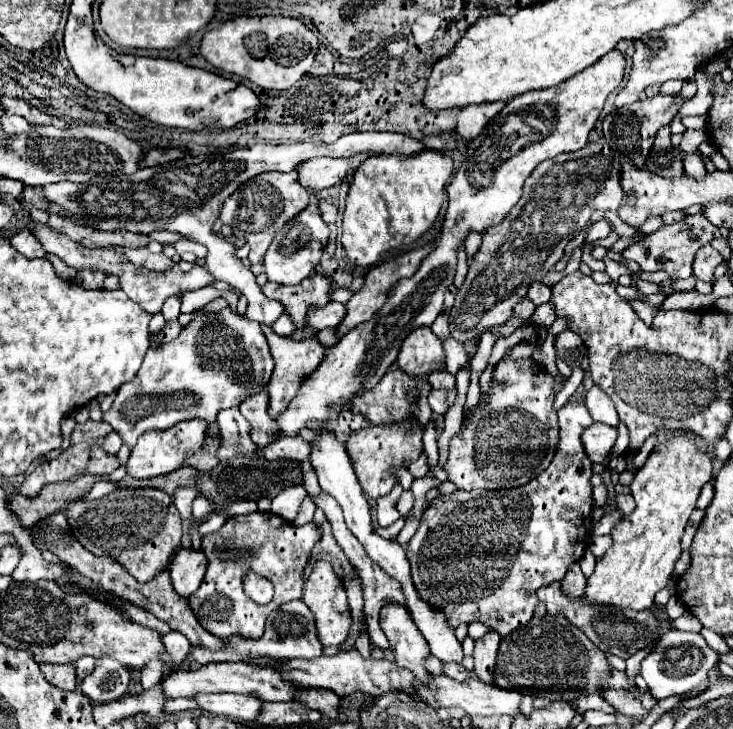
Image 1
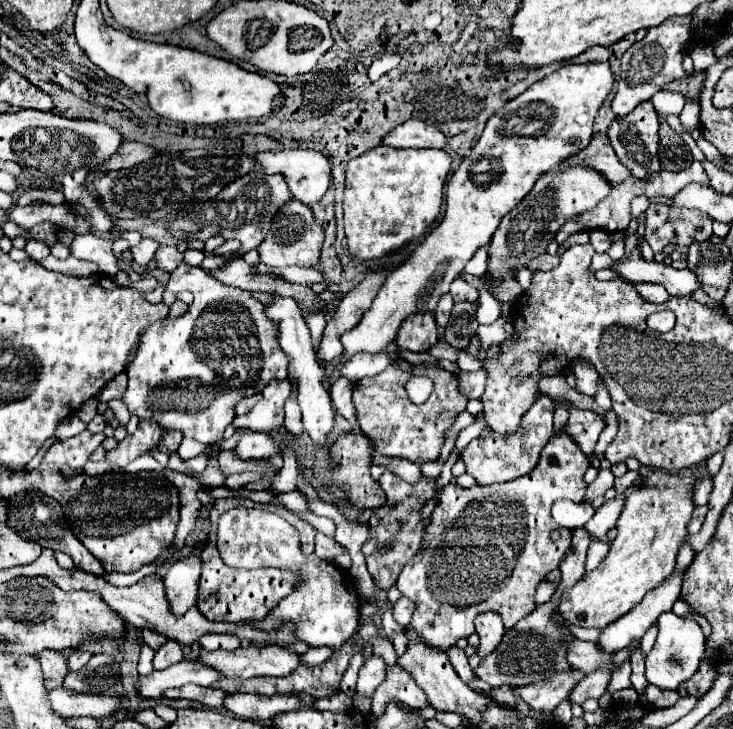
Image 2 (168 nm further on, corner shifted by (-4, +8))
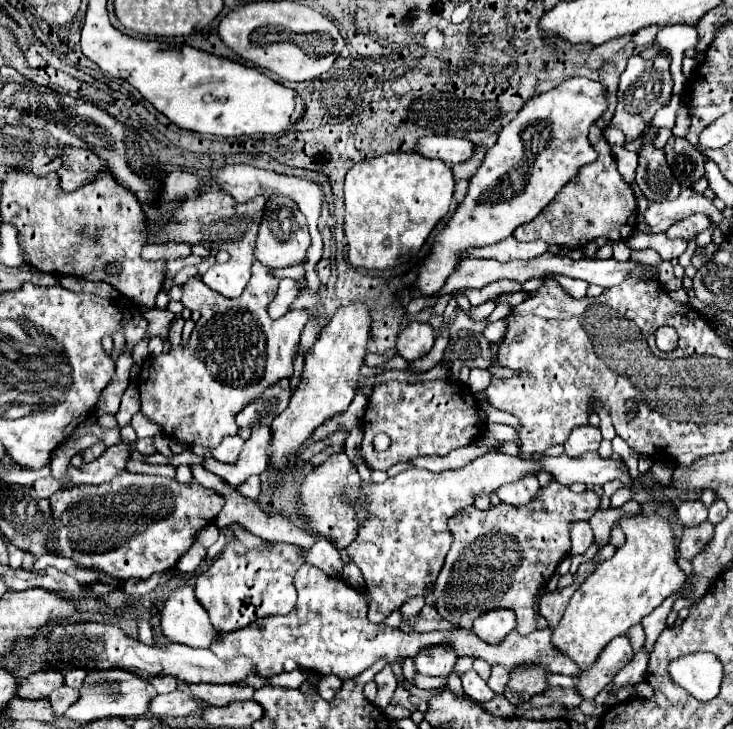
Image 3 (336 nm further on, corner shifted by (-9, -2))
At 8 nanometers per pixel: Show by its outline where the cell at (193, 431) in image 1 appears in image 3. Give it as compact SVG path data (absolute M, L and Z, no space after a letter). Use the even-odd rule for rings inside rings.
M116 444L108 448L100 458L94 462L84 462L80 468L68 468L68 486L78 484L104 484L110 482L114 476L126 470L126 462L130 460L130 448L126 444Z

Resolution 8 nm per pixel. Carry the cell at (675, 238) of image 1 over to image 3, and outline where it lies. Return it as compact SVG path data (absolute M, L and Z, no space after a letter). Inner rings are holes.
M694 214L692 218L684 218L684 222L676 222L676 226L666 230L666 238L670 238L670 240L676 240L676 238L694 240L708 226L710 226L710 222L708 222L708 218L704 218L704 214Z

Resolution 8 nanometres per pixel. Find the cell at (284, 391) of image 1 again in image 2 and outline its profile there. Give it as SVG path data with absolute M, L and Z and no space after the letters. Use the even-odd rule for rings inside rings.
M273 380L263 392L261 400L245 416L237 416L233 422L239 422L239 428L249 428L261 434L271 434L283 426L283 404L291 394L289 380Z

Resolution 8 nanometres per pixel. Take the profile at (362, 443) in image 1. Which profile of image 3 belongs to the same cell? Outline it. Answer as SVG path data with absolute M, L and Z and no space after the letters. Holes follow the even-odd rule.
M346 452L332 454L324 464L314 468L304 482L300 484L300 504L298 504L298 516L310 524L310 528L318 530L320 534L326 534L332 538L336 548L346 548L358 534L360 520L356 516L354 504L344 498L346 486L360 486L360 474L352 460L348 460ZM346 514L346 522L340 522Z

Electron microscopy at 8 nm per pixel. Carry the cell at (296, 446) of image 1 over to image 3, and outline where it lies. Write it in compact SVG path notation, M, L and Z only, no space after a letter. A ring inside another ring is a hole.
M236 434L232 438L224 438L224 442L212 450L212 456L218 460L218 462L226 462L226 464L236 464L236 458L240 454L244 446L244 440Z

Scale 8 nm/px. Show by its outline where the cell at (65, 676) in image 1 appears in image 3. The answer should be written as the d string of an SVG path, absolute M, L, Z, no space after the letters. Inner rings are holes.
M44 668L34 674L30 674L22 686L20 686L20 698L48 698L50 692L60 688L64 684L64 674L58 668Z

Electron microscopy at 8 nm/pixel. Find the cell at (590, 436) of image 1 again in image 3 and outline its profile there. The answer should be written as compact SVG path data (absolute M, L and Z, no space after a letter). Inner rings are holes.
M586 424L586 426L578 426L576 430L572 430L568 442L564 442L564 448L566 448L568 456L578 458L578 456L582 456L590 450L596 450L592 444L600 446L600 442L602 442L600 428L596 428L592 424Z

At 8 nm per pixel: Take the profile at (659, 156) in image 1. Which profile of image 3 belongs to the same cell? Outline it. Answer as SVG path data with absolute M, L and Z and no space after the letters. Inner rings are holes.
M670 136L664 152L668 166L682 188L690 188L700 176L704 176L704 156L686 138Z

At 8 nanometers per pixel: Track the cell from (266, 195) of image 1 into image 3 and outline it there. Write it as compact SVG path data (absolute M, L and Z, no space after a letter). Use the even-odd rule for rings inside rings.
M212 188L208 192L202 192L194 198L184 200L174 214L168 218L168 222L160 228L160 232L154 234L156 244L168 244L168 242L184 242L184 244L202 244L206 248L226 250L230 254L230 260L226 264L214 264L204 276L202 282L210 286L212 290L224 294L226 298L236 298L250 280L250 266L254 262L254 246L258 238L258 228L264 216L264 206L268 198L258 196L248 202L236 202L230 194L226 194L220 188Z

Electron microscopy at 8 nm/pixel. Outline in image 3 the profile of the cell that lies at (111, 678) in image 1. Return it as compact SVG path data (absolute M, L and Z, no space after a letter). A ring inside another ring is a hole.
M62 686L60 690L54 690L48 700L52 702L54 710L66 710L70 704L74 704L78 698L78 690L70 688L70 686Z

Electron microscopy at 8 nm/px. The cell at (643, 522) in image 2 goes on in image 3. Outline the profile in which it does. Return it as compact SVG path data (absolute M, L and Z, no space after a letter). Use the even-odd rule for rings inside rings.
M628 516L618 522L626 542L610 560L604 560L574 592L570 604L554 628L552 642L566 652L582 670L592 666L602 648L616 636L622 636L658 608L670 594L682 586L686 574L678 566L674 530L670 520L658 516Z

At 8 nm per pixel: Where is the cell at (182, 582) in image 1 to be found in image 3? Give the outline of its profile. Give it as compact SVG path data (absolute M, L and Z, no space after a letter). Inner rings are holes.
M182 584L162 606L160 628L170 642L190 648L208 648L216 630L212 628L204 606L194 596L194 586Z

